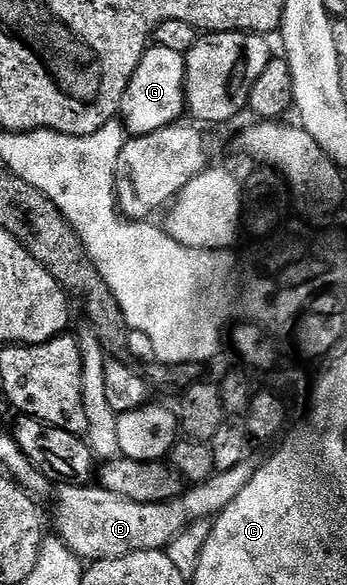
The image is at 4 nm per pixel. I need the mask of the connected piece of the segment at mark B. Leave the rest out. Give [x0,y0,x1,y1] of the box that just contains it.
[54,461,255,561]

